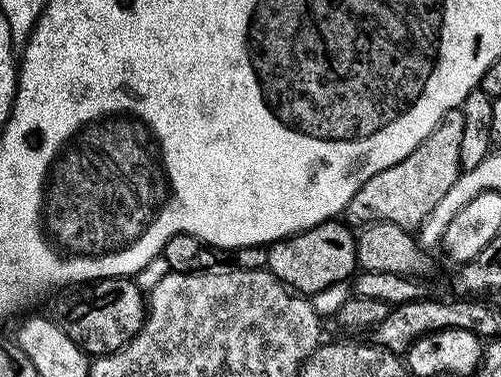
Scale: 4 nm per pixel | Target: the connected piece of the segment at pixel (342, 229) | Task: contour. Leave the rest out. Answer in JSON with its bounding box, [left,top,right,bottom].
[267,219,357,295]

